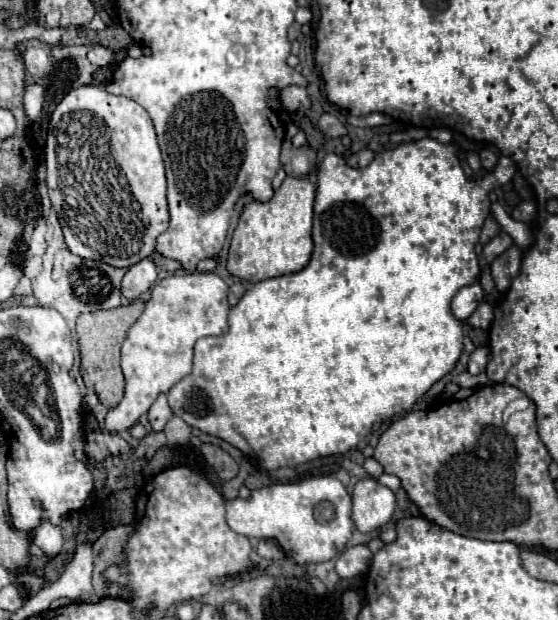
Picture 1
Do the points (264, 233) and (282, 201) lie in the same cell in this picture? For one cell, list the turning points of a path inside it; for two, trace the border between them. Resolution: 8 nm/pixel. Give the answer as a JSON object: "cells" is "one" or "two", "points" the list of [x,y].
{"cells":"one","points":[[272,231],[282,220],[278,210]]}

